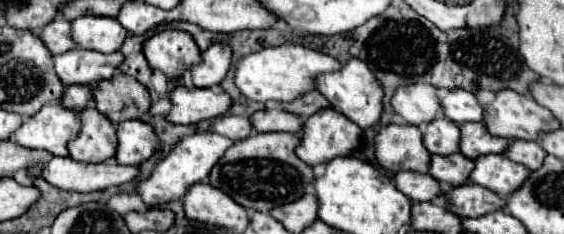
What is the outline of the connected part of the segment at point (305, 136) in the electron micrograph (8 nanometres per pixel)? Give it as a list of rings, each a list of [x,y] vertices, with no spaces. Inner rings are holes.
[[[322,109],[306,119],[296,155],[308,163],[328,163],[334,157],[348,157],[360,147],[362,129],[334,109]]]

